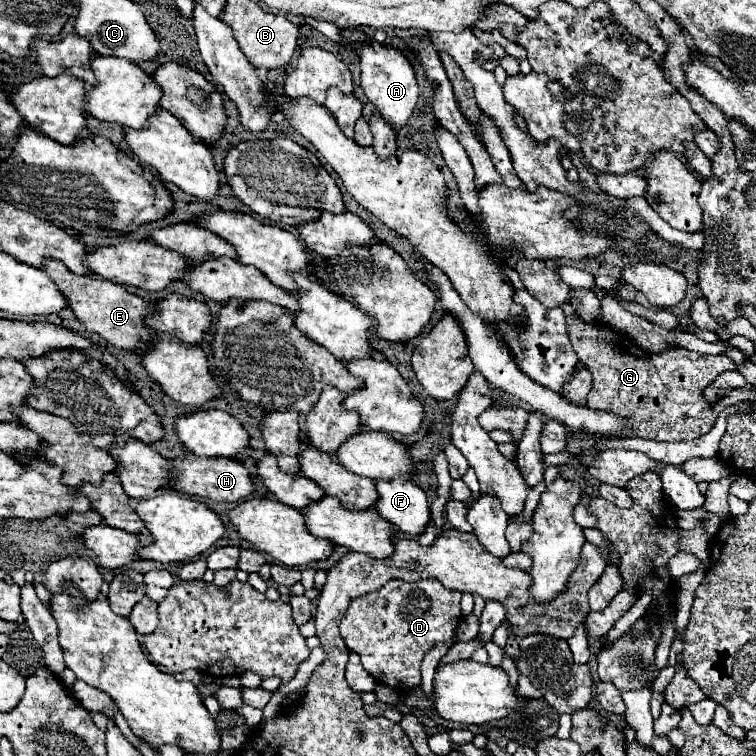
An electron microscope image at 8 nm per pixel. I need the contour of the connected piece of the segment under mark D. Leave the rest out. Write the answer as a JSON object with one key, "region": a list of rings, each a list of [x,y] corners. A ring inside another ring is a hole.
{"region":[[[389,580],[381,590],[353,600],[339,630],[351,652],[361,656],[363,668],[381,684],[409,692],[421,682],[421,660],[437,644],[453,638],[461,622],[461,592],[447,590],[439,580]]]}

